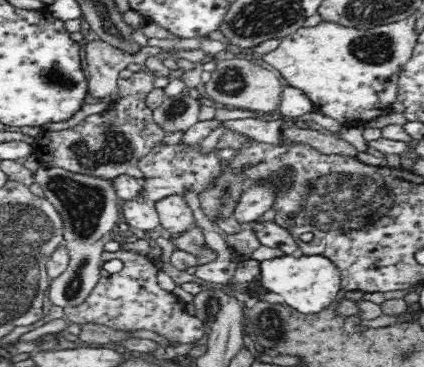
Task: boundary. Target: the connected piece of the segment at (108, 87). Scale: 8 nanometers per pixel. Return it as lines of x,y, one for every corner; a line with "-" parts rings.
101,39
88,41
85,45
85,60
89,70
88,91
99,100
108,100
117,90
119,72
128,64
144,65
148,57
158,57
167,53
168,56
183,52
180,48
161,48
159,46
143,46
137,54
127,54

